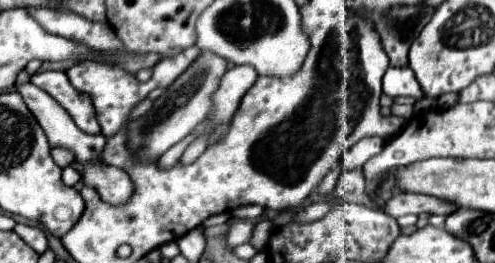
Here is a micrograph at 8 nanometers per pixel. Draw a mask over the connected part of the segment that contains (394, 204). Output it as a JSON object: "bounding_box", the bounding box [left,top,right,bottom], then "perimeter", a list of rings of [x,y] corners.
{"bounding_box":[384,192,458,218],"perimeter":[[[404,192],[404,194],[398,194],[398,196],[390,198],[384,204],[384,210],[392,218],[400,218],[400,216],[406,216],[406,214],[416,214],[418,216],[422,212],[448,216],[448,214],[452,214],[452,212],[458,210],[458,204],[448,202],[448,200],[442,200],[442,198],[436,198],[436,196]]]}

